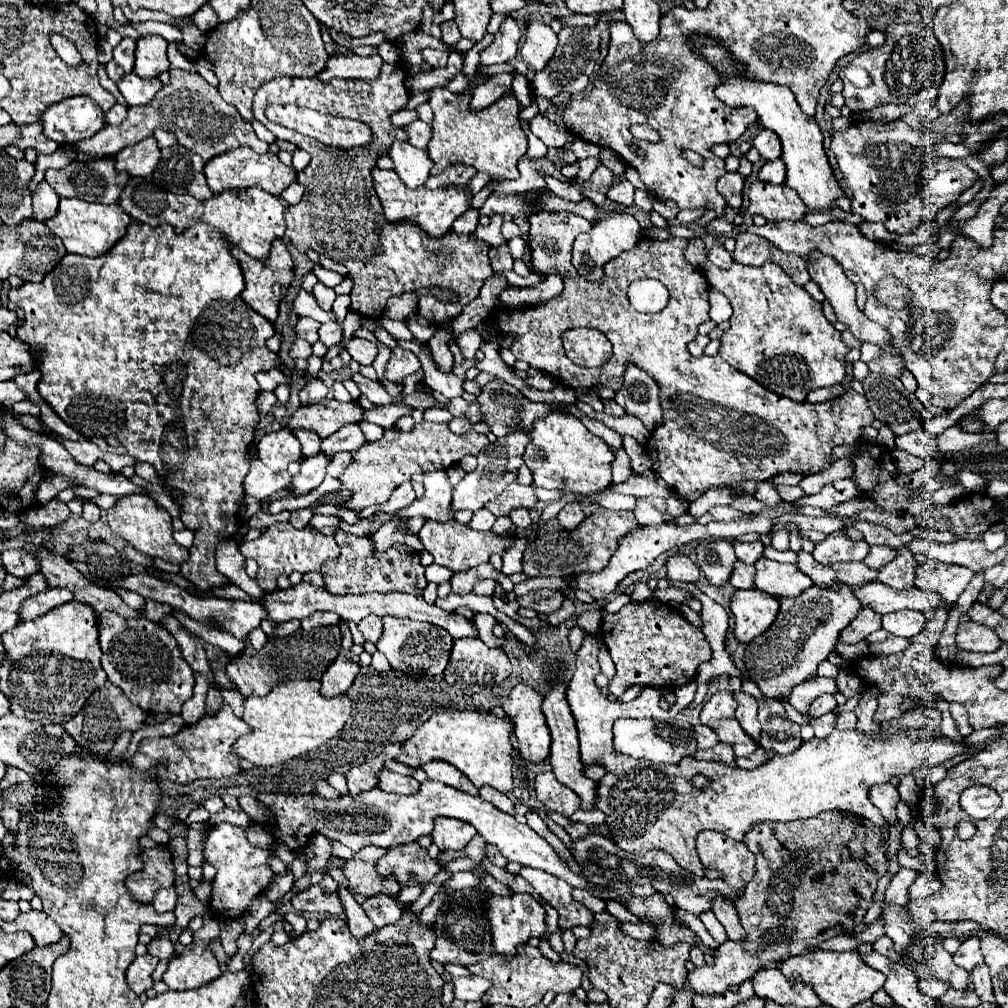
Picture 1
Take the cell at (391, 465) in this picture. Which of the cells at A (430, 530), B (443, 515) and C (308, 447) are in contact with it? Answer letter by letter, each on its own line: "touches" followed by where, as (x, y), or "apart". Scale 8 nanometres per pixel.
A: apart
B: touches (433, 470)
C: apart

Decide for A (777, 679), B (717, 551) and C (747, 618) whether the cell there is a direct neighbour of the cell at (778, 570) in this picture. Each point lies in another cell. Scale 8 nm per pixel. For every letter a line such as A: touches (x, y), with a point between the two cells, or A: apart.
A: touches (798, 594)
B: apart
C: touches (767, 592)

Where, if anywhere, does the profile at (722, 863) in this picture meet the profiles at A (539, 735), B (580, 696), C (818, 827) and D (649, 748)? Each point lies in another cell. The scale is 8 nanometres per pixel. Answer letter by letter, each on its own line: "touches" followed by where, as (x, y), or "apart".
A: apart
B: touches (716, 831)
C: touches (754, 863)
D: apart

